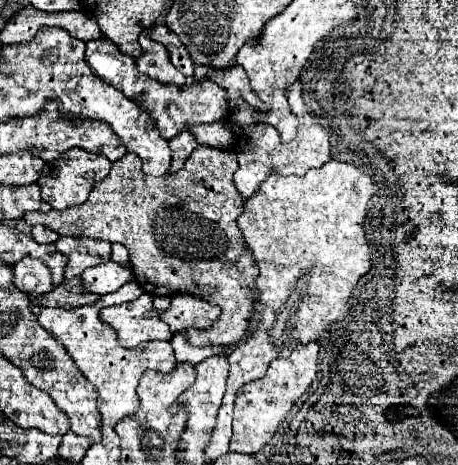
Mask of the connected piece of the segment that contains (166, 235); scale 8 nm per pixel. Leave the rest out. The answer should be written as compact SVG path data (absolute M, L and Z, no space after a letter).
M198 147L184 161L184 167L176 173L166 173L160 177L144 175L140 169L140 157L126 153L116 163L112 163L112 171L108 177L98 181L92 187L92 193L80 207L70 207L68 211L48 211L44 215L24 215L26 225L44 225L56 231L58 235L72 237L90 237L104 239L110 243L122 243L130 253L130 267L138 281L138 285L150 295L165 296L174 293L192 293L208 303L220 305L220 317L208 329L186 329L188 343L206 347L206 345L230 345L242 339L246 333L248 319L254 311L254 303L250 299L252 283L258 275L258 267L254 263L252 251L244 243L240 229L236 225L236 217L244 209L244 201L240 199L232 177L238 169L236 153L220 151L214 147Z

